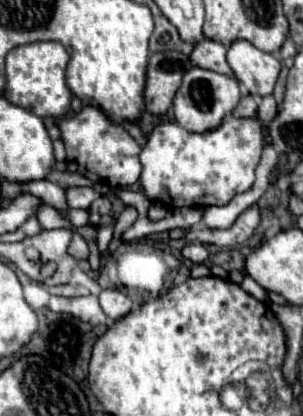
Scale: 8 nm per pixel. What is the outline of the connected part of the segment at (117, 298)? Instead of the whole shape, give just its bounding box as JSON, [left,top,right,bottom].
[99,289,133,321]

